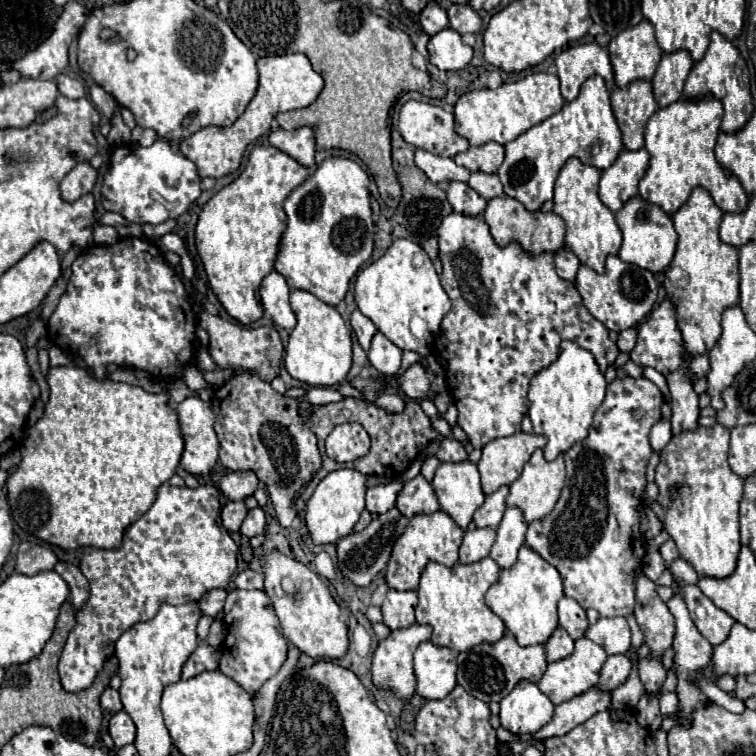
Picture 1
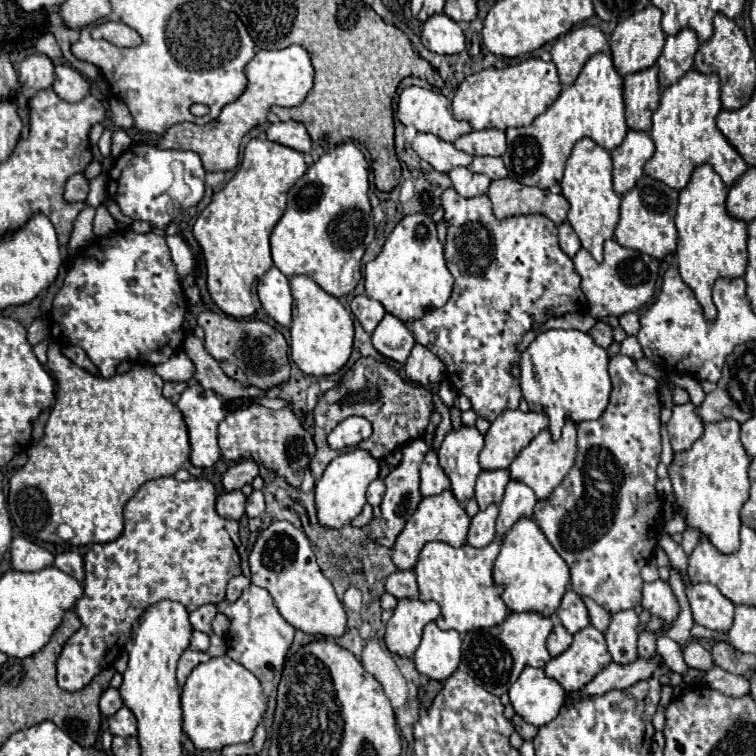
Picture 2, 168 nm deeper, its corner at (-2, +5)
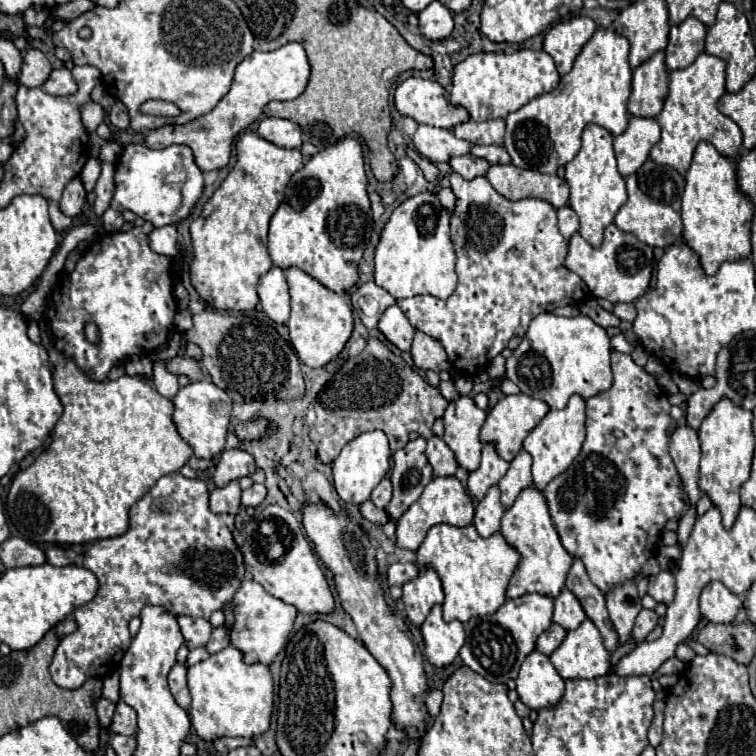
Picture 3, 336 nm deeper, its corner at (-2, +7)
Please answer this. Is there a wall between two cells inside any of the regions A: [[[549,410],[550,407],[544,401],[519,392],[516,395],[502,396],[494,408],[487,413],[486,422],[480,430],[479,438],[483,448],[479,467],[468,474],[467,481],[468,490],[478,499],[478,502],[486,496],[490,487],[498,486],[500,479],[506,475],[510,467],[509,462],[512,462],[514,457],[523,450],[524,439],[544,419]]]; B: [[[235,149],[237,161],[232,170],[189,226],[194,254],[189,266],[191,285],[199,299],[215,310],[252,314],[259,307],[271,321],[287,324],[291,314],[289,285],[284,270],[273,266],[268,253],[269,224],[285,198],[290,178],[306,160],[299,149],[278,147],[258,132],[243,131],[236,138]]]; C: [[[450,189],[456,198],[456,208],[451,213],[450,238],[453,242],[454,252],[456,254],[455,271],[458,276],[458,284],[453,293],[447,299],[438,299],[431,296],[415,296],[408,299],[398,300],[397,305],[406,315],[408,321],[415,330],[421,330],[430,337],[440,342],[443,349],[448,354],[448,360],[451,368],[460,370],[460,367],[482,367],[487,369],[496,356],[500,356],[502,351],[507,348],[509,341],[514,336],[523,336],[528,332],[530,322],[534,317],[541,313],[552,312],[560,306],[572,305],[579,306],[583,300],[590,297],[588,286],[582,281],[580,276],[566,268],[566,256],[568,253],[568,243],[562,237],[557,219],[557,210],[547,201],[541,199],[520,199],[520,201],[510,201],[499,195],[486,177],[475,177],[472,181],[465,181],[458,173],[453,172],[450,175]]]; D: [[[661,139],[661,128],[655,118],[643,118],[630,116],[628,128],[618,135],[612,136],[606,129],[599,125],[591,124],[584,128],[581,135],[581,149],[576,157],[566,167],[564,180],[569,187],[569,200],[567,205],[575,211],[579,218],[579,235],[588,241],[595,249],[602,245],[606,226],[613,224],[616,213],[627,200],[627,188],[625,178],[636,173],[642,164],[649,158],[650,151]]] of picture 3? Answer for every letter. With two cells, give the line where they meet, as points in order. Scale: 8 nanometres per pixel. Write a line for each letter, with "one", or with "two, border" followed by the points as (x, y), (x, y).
A: two, border (483, 444), (489, 443), (495, 452), (508, 462)
B: two, border (273, 266), (257, 281), (256, 294), (259, 306)
C: one
D: two, border (614, 137), (612, 150), (616, 160), (616, 168), (624, 178)

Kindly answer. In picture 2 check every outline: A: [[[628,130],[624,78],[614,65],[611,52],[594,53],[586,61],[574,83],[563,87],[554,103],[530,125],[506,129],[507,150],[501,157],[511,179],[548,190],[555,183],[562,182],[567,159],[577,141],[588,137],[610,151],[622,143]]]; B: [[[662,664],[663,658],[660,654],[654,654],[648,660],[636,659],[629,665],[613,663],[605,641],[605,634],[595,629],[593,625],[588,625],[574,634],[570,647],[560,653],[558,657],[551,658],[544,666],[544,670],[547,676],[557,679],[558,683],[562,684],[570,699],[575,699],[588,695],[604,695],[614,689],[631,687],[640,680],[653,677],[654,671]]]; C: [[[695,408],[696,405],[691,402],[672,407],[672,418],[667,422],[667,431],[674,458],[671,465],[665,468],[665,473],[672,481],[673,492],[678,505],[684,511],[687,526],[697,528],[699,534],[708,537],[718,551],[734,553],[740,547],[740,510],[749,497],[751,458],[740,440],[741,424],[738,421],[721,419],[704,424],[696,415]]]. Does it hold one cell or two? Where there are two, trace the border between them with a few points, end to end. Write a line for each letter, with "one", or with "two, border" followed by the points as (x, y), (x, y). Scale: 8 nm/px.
A: one
B: two, border (612, 663), (610, 662), (584, 686), (569, 695)
C: two, border (705, 424), (702, 428), (702, 433), (690, 448), (674, 452)

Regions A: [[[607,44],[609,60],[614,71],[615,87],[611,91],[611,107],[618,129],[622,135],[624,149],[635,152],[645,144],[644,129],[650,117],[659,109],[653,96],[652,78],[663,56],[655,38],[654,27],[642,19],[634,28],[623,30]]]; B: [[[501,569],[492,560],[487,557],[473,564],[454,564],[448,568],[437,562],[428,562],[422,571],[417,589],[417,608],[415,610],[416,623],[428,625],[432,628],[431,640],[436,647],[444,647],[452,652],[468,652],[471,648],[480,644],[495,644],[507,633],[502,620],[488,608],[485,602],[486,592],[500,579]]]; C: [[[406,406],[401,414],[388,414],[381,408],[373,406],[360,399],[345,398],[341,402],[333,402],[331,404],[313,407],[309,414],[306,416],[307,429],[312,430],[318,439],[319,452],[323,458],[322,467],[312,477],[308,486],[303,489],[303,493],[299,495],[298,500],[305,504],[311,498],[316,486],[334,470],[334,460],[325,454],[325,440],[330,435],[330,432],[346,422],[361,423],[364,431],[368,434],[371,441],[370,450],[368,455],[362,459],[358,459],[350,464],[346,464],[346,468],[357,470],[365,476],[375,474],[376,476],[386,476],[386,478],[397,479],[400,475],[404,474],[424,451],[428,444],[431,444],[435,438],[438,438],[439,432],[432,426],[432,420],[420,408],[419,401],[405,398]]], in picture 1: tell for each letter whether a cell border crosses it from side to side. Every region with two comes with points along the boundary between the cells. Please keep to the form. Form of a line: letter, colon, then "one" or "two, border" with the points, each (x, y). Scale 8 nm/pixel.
A: two, border (650, 81), (647, 79), (636, 79), (626, 87), (615, 87)
B: one
C: one

